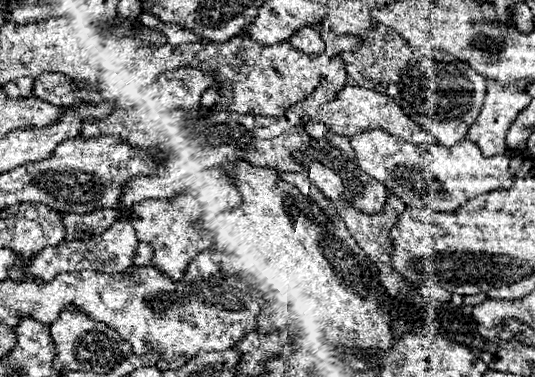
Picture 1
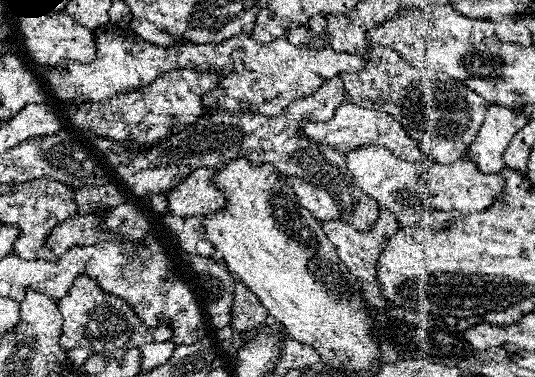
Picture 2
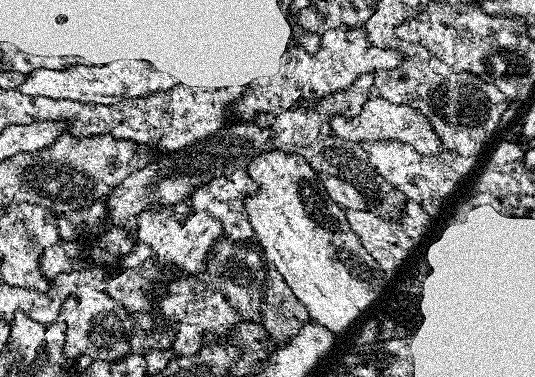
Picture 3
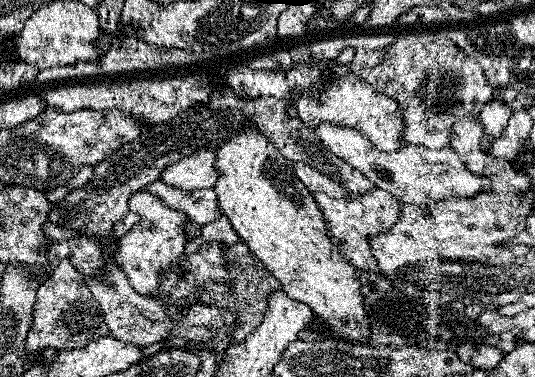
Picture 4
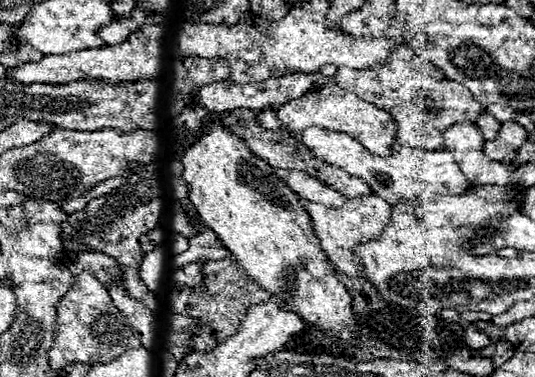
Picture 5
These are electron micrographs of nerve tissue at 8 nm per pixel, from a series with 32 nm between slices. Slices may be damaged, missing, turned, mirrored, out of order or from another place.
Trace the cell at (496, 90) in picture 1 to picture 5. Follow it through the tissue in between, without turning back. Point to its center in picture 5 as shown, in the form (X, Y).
(489, 126)

